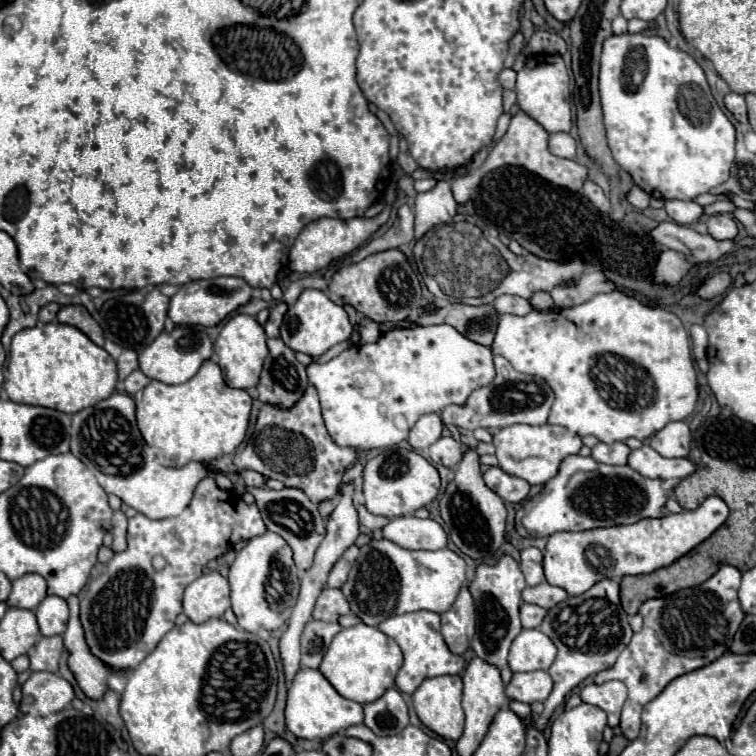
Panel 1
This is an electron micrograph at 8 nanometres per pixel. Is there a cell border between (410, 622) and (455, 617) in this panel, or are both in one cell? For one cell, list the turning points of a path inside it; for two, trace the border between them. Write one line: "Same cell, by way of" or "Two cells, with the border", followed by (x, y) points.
Two cells, with the border (440, 614), (441, 635), (443, 635), (443, 639), (445, 639), (447, 647), (449, 647), (449, 649), (454, 654), (465, 656)

